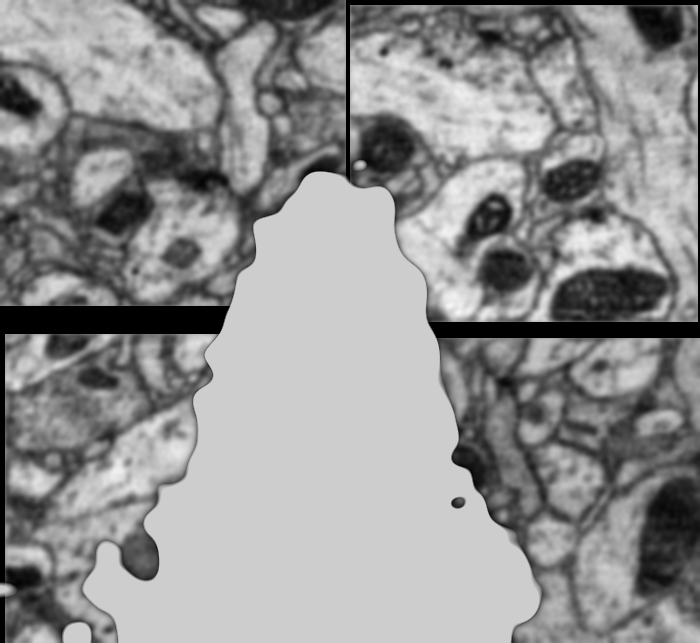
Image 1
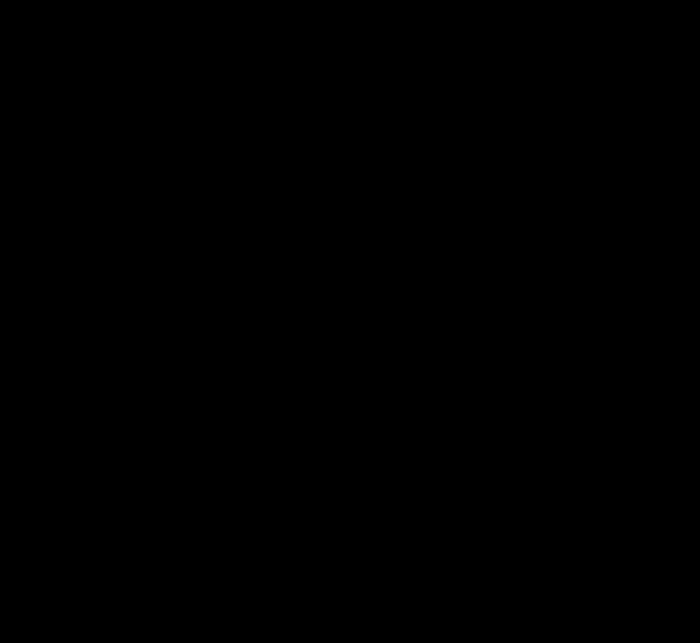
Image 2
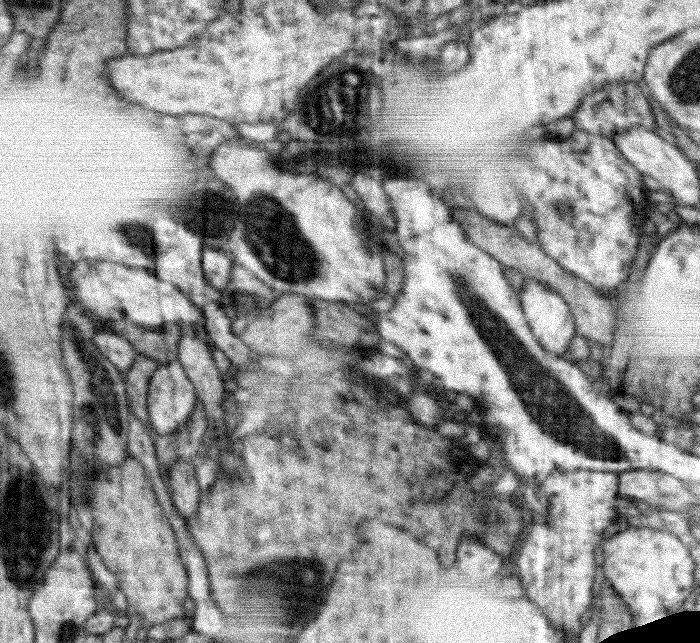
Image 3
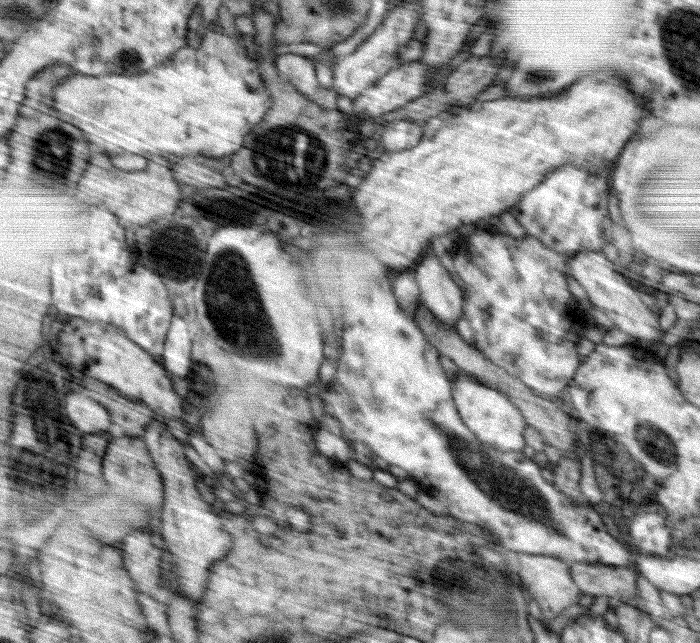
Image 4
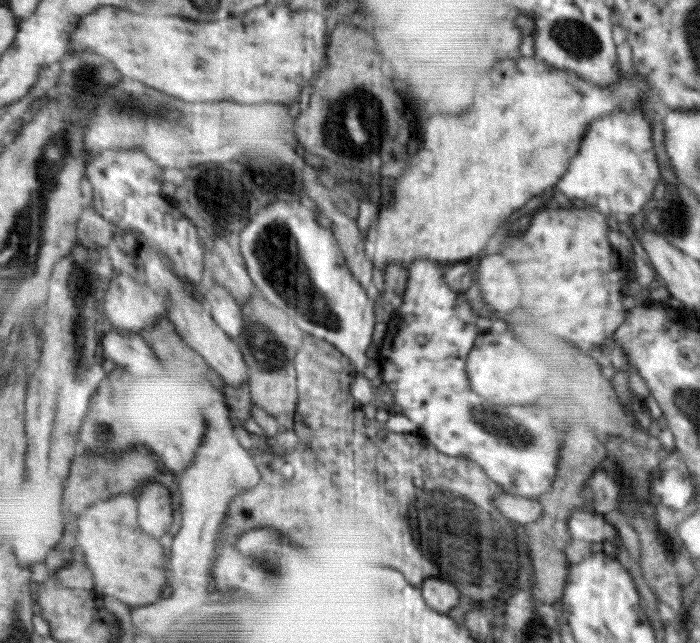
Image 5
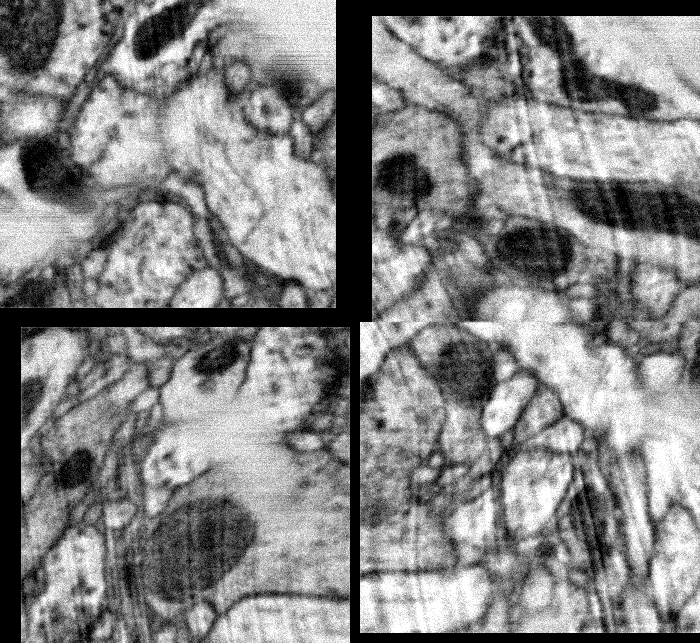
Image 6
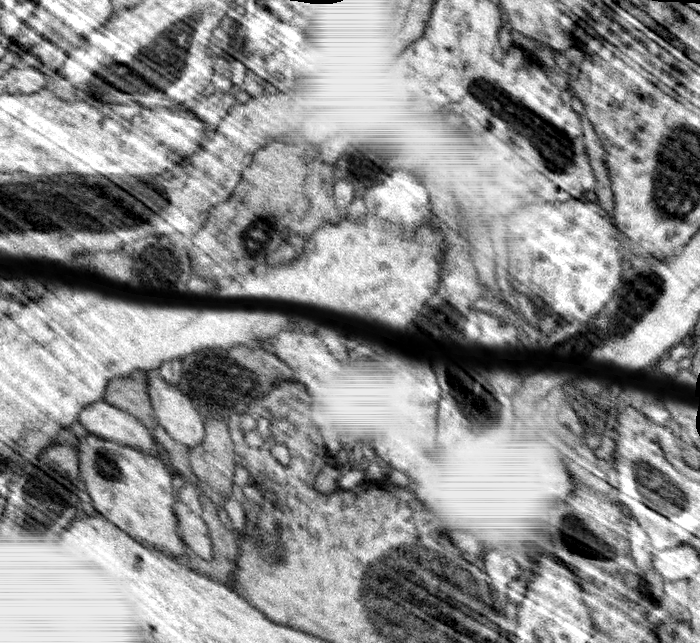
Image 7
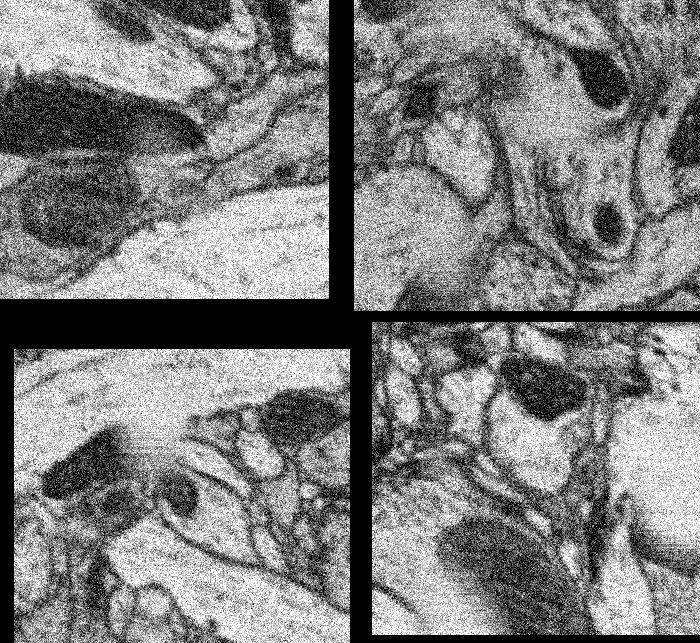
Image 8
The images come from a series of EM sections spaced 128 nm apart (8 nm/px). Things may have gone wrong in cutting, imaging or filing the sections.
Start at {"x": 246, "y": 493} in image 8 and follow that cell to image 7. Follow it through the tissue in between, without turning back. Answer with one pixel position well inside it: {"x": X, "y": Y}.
{"x": 99, "y": 419}

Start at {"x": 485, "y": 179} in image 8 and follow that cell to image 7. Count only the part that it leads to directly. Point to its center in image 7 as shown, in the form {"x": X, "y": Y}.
{"x": 401, "y": 198}

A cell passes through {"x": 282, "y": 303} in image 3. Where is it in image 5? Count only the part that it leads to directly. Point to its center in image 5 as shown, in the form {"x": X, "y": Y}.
{"x": 278, "y": 393}

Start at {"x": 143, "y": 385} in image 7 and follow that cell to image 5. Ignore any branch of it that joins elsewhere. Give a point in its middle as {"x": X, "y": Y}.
{"x": 182, "y": 363}

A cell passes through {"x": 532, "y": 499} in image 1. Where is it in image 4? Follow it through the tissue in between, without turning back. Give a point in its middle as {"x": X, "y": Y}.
{"x": 109, "y": 518}

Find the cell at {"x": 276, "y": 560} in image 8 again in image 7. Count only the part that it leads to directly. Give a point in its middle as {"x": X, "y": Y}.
{"x": 193, "y": 528}

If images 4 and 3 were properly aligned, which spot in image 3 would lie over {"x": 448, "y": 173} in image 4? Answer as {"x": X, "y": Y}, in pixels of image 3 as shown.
{"x": 494, "y": 89}

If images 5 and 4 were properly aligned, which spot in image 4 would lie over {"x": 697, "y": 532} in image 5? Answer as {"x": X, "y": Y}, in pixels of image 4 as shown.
{"x": 678, "y": 571}

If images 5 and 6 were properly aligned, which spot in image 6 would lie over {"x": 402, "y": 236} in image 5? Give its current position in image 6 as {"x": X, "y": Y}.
{"x": 304, "y": 242}

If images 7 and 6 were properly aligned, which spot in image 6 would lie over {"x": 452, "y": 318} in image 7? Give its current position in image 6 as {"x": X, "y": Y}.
{"x": 200, "y": 221}

